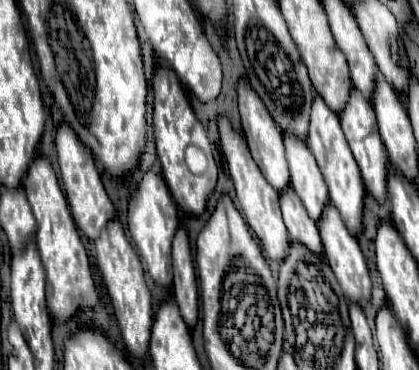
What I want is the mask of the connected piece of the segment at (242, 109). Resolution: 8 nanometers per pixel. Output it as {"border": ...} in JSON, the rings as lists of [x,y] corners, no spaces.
{"border":[[[247,81],[239,83],[239,113],[241,113],[245,141],[249,145],[253,161],[257,163],[257,167],[263,173],[263,177],[267,179],[267,183],[275,191],[283,191],[285,187],[289,187],[289,169],[287,169],[287,159],[285,159],[285,149],[283,149],[283,133],[275,125],[275,121],[271,119],[269,111],[263,105],[263,101],[259,99],[259,95],[251,89],[251,85]]]}

